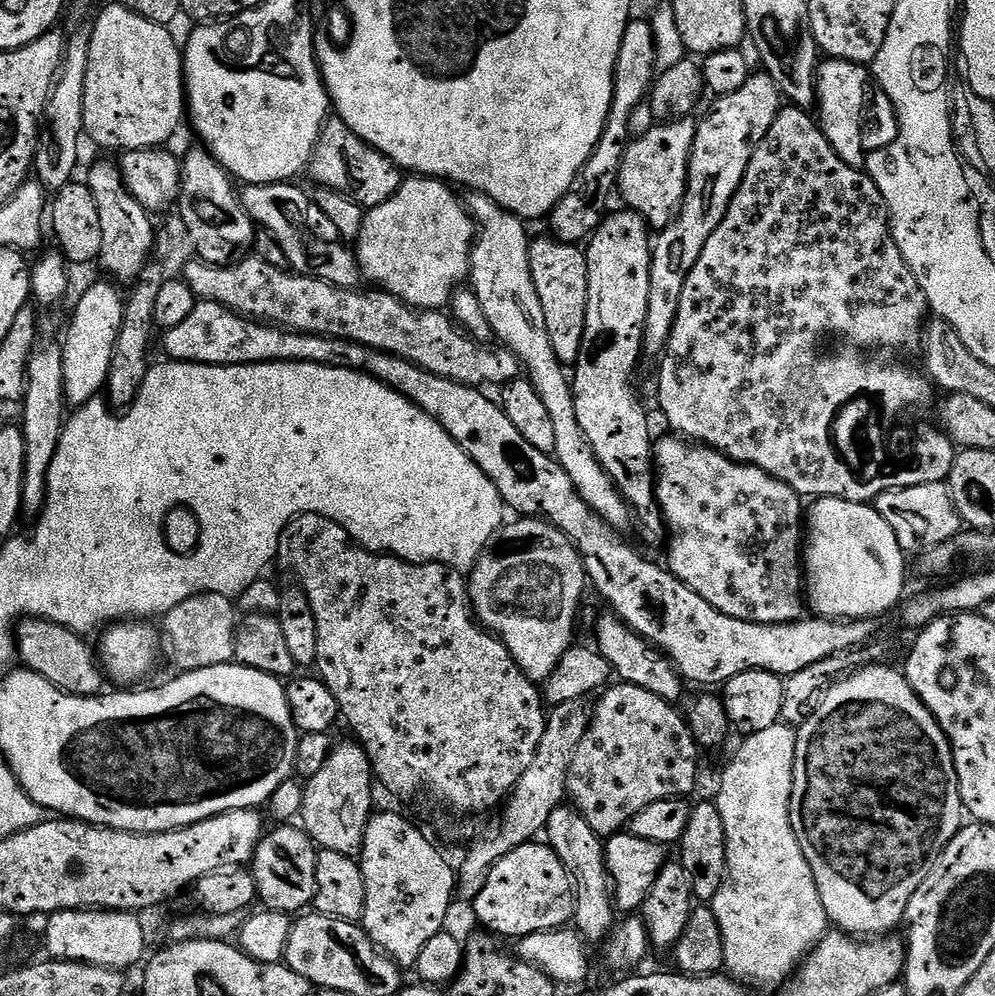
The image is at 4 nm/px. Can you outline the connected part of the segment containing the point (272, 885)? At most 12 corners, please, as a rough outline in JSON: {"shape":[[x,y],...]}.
{"shape":[[276,826],[250,861],[259,903],[303,913],[316,899],[318,849]]}

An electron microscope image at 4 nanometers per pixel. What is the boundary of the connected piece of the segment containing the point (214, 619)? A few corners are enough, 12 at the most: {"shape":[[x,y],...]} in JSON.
{"shape":[[209,592],[162,618],[180,672],[233,663],[237,605]]}

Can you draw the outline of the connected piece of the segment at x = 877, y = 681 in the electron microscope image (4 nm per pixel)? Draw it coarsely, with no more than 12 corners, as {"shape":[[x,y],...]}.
{"shape":[[903,671],[796,733],[790,822],[828,919],[901,927],[966,820]]}

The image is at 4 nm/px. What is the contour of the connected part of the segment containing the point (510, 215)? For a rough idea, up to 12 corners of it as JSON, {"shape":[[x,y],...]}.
{"shape":[[472,194],[470,287],[550,413],[554,459],[616,532],[634,513],[578,426],[525,221]]}

